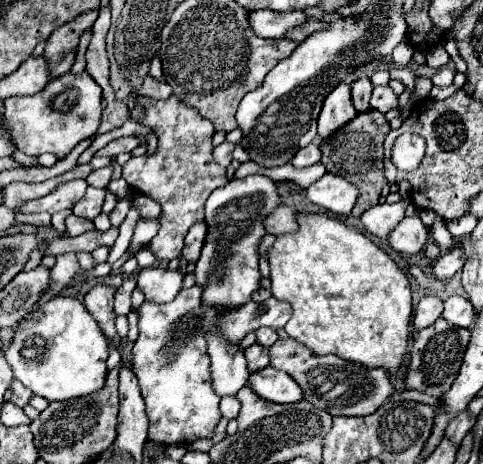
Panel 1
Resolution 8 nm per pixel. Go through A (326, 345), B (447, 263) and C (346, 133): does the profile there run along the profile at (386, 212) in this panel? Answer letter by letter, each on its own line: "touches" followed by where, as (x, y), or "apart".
A: touches (368, 234)
B: apart
C: touches (367, 208)

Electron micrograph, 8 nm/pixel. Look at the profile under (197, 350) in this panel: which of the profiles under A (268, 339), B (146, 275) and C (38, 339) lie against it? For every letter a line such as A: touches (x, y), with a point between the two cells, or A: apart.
A: touches (266, 326)
B: touches (165, 302)
C: apart

